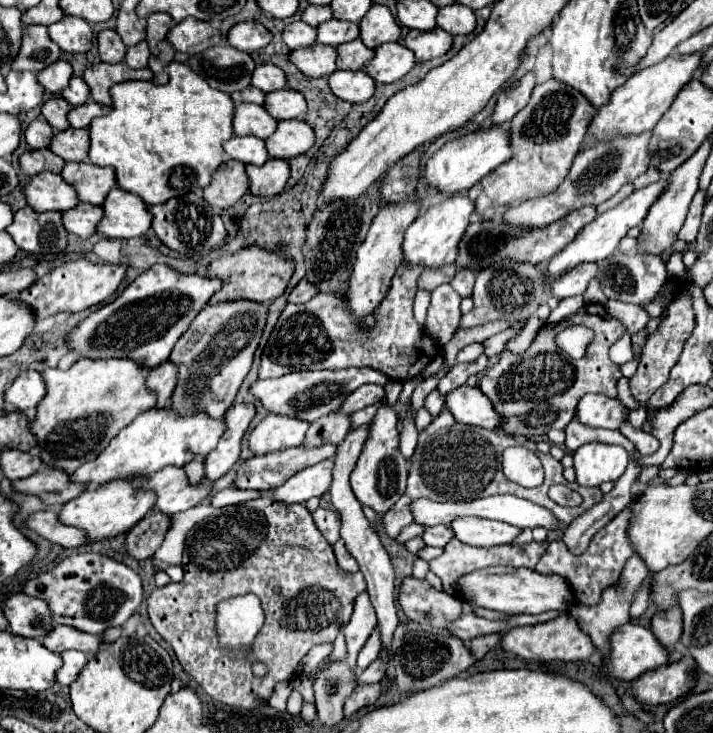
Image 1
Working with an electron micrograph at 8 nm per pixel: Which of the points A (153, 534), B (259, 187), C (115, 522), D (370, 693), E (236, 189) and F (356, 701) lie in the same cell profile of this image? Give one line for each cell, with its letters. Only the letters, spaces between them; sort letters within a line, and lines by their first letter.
A
B
C
D F
E

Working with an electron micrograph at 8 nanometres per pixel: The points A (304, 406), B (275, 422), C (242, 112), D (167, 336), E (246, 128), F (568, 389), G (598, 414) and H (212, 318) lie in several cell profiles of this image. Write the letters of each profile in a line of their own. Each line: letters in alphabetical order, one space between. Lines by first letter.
A
B
C E
D
F
G
H

